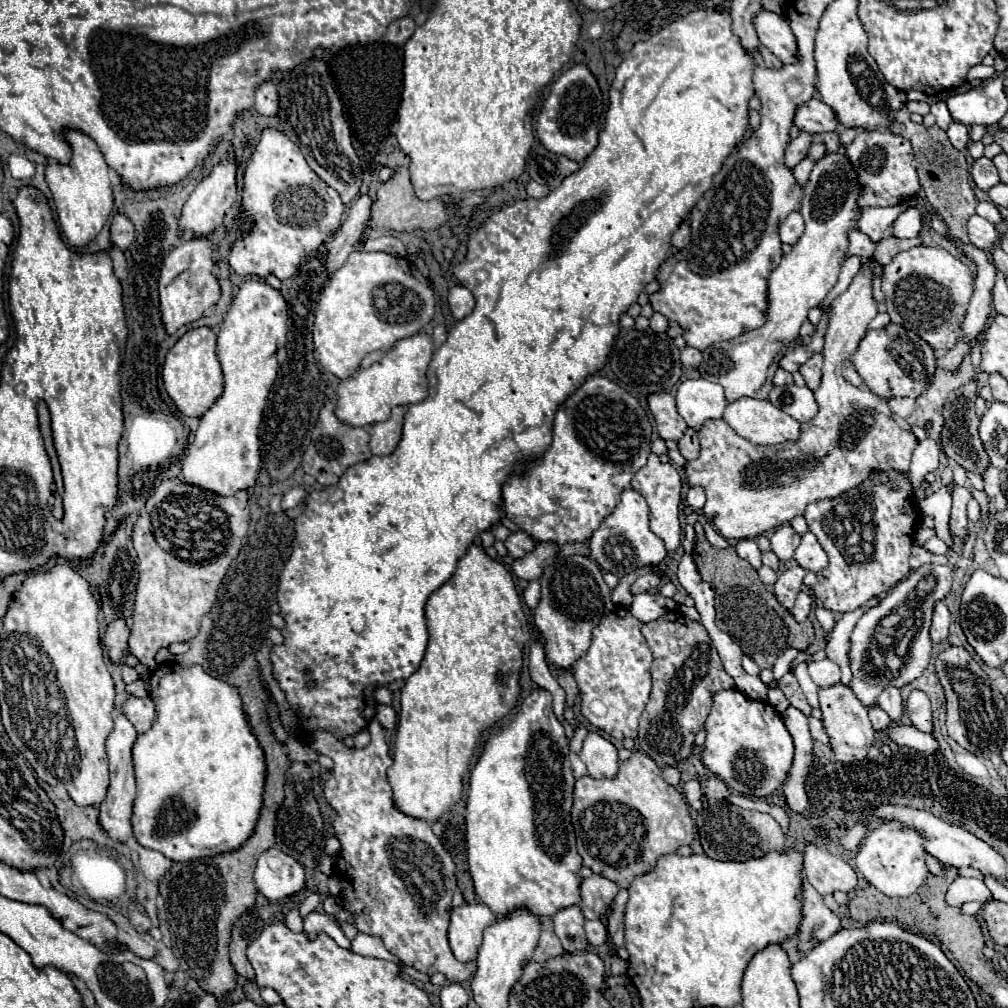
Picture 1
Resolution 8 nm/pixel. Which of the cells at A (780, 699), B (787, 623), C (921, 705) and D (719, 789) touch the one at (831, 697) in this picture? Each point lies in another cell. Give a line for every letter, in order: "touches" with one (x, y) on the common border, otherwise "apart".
A: apart
B: apart
C: apart
D: apart

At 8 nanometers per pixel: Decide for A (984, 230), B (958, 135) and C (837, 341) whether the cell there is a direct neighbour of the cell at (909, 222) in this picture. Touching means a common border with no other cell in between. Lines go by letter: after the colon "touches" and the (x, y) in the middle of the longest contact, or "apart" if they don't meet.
A: apart
B: apart
C: apart

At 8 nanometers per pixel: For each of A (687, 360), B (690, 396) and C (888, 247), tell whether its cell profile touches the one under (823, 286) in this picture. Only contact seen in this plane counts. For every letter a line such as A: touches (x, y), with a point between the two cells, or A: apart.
A: touches (701, 360)
B: touches (717, 384)
C: apart

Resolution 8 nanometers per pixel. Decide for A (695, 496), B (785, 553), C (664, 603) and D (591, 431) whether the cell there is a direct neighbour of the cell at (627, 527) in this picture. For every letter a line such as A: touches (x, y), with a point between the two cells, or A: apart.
A: apart
B: apart
C: apart
D: touches (608, 514)

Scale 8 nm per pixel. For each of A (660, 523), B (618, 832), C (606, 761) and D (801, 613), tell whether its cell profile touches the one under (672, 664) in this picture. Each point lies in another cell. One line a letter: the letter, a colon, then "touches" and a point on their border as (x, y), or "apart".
A: apart
B: touches (649, 756)
C: apart
D: apart

